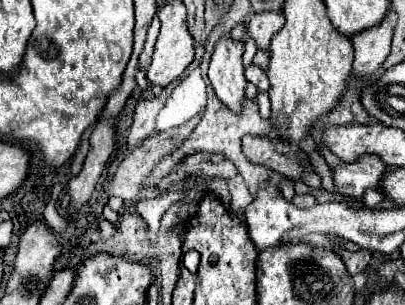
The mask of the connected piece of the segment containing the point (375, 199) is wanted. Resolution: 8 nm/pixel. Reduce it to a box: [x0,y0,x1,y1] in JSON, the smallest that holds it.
[362,189,384,209]

